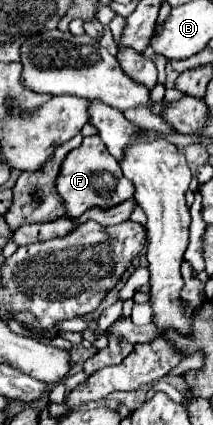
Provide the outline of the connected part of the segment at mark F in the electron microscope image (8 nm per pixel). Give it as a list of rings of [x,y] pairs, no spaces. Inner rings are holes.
[[[99,136],[83,138],[83,144],[67,154],[61,164],[55,188],[65,202],[65,218],[69,220],[77,220],[89,208],[109,208],[133,198],[133,184],[123,176],[119,162],[107,152]]]

